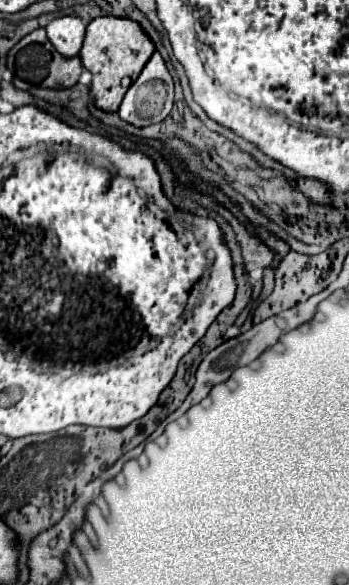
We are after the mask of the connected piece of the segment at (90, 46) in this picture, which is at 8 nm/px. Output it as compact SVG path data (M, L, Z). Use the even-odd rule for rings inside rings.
M97 17L87 25L87 35L83 47L79 51L85 69L93 73L93 95L95 105L105 111L117 111L123 95L129 85L139 77L141 69L153 55L155 45L153 39L143 31L143 27L129 17Z

